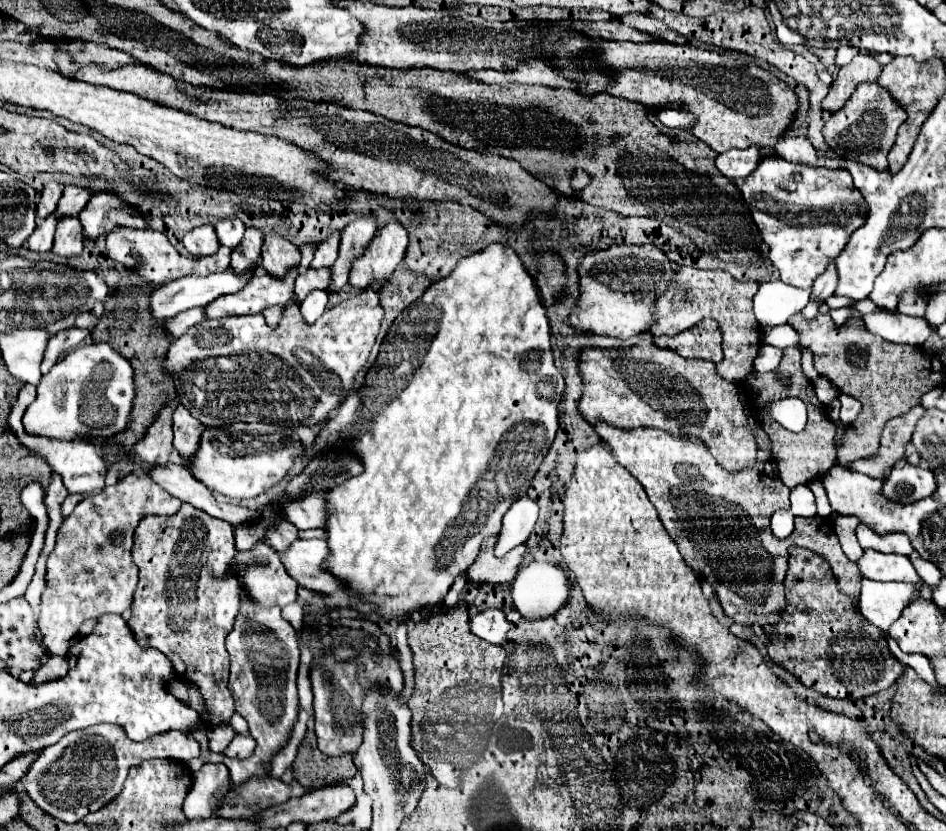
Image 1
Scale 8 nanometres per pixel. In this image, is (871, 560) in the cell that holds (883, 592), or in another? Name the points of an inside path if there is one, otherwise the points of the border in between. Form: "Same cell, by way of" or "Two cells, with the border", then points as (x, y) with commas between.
Two cells, with the border (863, 578), (879, 581), (879, 583), (892, 583), (894, 581), (900, 581), (901, 583), (920, 583), (920, 581), (922, 581), (923, 583), (926, 583)

